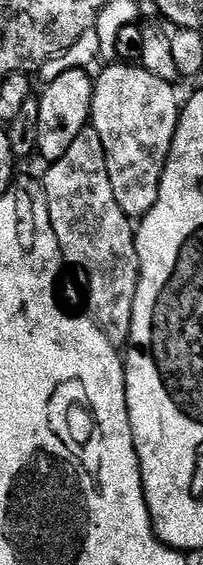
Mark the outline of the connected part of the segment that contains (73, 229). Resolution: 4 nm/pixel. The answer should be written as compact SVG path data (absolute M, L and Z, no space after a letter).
M91 126L84 128L82 134L74 138L70 150L66 150L62 158L51 161L47 168L48 173L42 176L42 183L46 206L50 210L50 226L54 226L60 252L68 255L76 264L83 265L87 276L87 289L92 296L95 321L99 321L103 333L107 333L110 346L117 350L127 349L132 333L134 298L140 281L140 259L136 253L133 221L122 210L122 206L118 206L118 198L114 198L110 170L106 170L106 150L102 146L102 138L98 138L98 130Z

